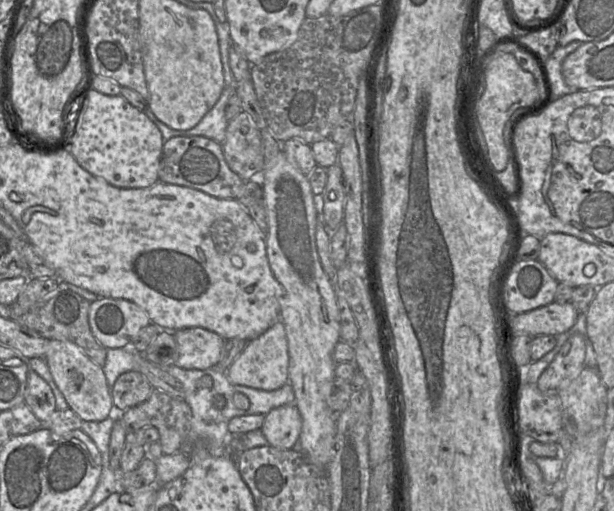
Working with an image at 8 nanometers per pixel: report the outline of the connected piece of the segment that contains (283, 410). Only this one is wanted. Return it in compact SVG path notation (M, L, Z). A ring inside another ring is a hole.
M295 403L282 405L267 413L261 431L269 445L281 450L292 449L302 432L302 418Z

